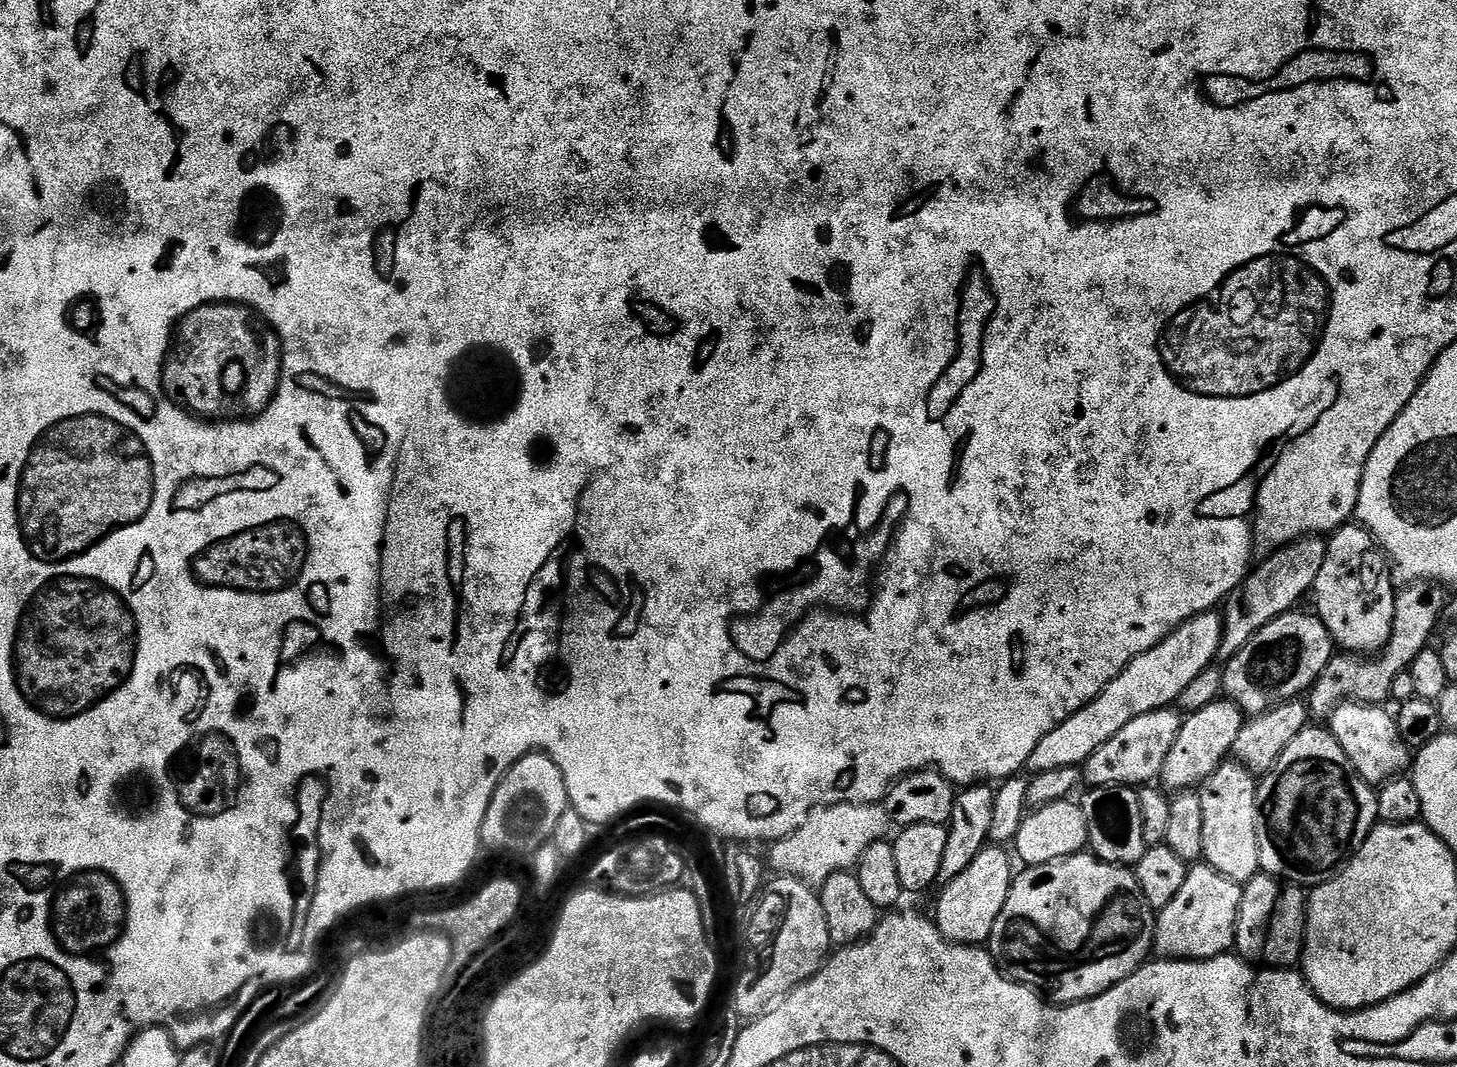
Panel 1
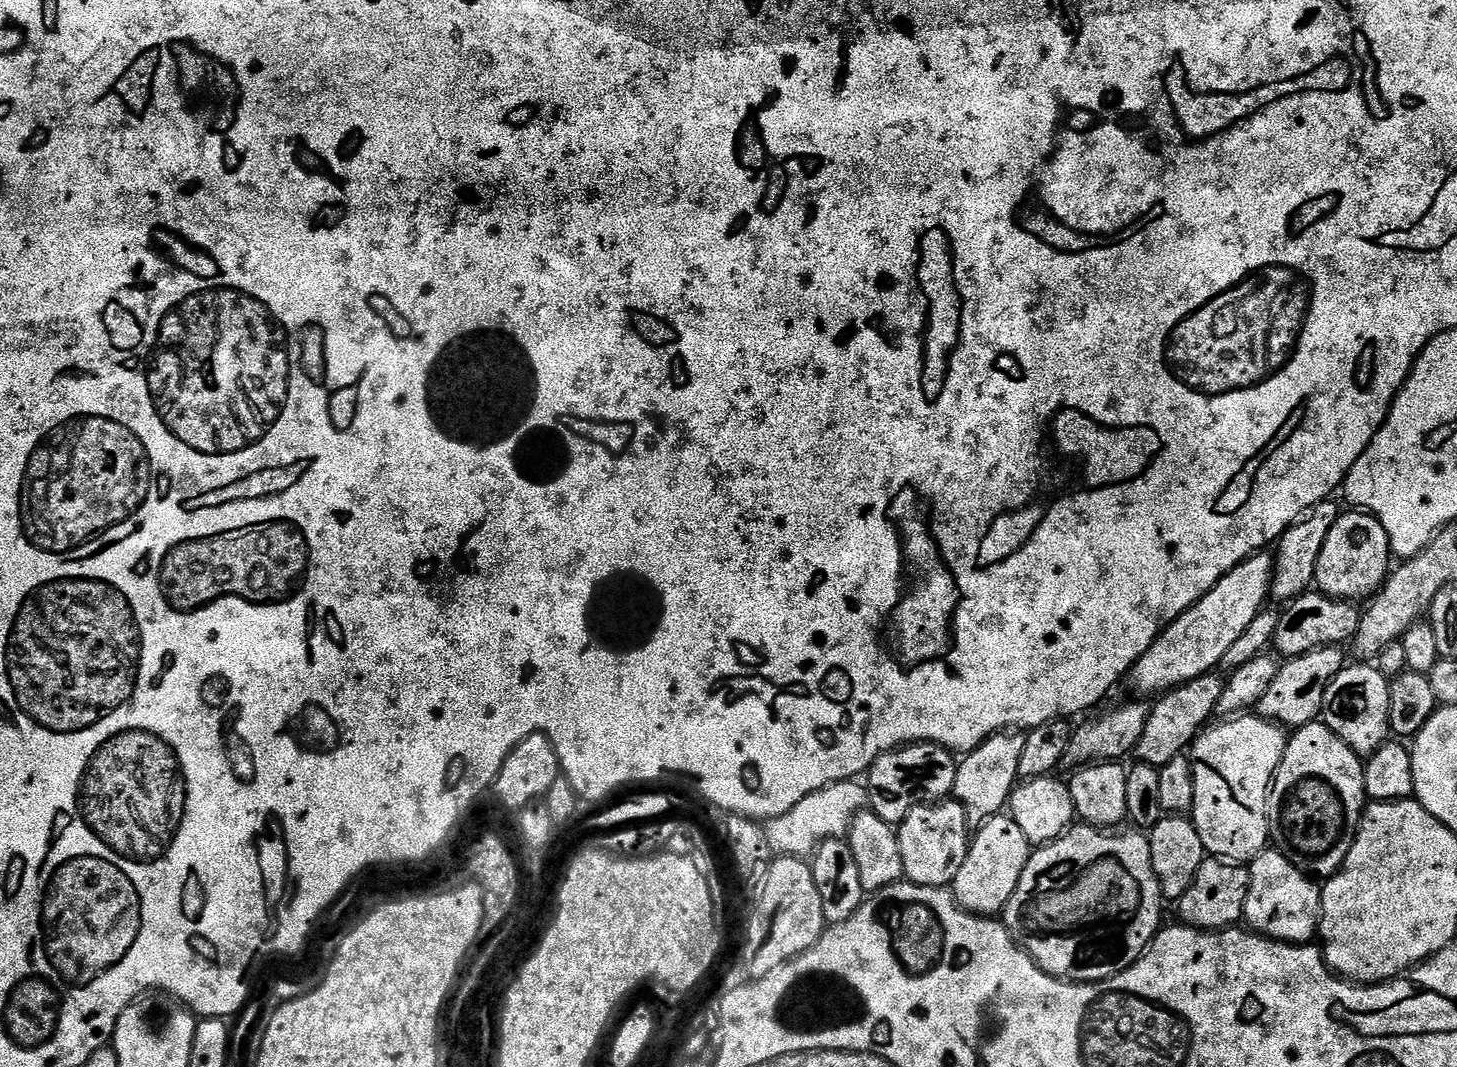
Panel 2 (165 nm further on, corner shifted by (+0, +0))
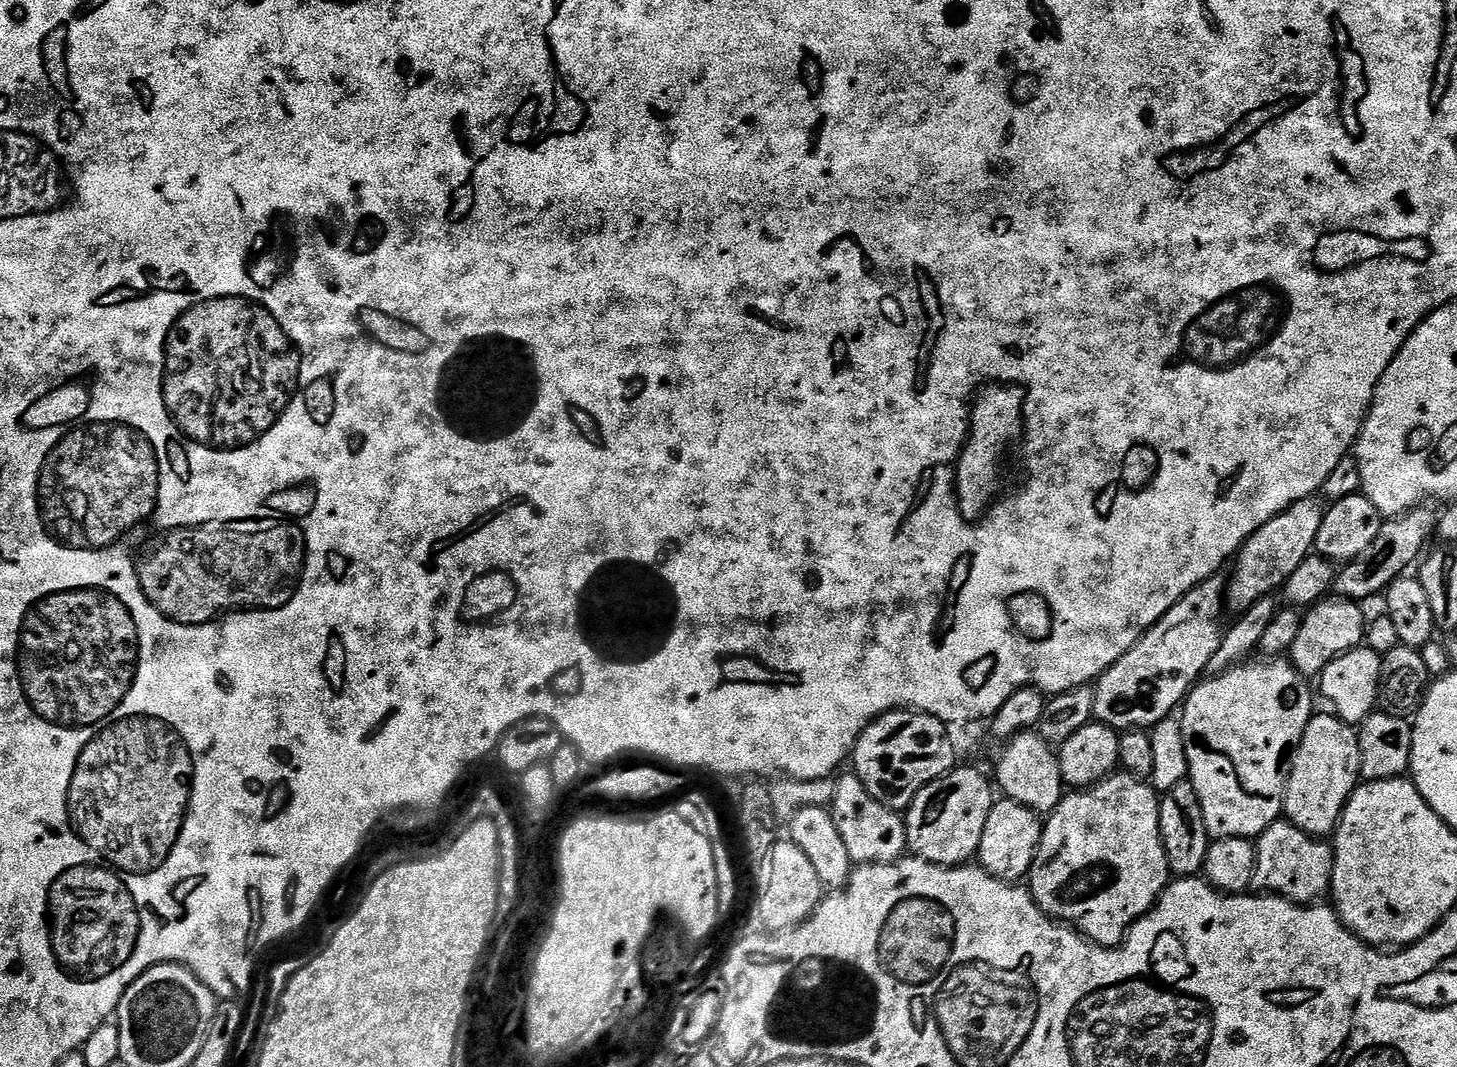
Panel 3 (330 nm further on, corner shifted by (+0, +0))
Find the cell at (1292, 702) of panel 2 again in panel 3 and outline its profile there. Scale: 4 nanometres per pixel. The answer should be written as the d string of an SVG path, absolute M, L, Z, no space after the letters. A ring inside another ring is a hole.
M1325 598L1313 604L1303 613L1302 630L1298 630L1298 638L1294 638L1290 649L1292 665L1305 678L1319 677L1334 658L1346 654L1350 650L1361 647L1366 640L1366 619L1359 603L1343 598Z

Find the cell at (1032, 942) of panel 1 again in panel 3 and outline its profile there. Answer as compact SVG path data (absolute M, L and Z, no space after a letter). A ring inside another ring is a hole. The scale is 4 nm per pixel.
M1113 774L1092 788L1069 791L1061 800L1060 805L1054 811L1047 813L1043 826L1044 833L1040 839L1032 868L1028 871L1026 877L1026 887L1031 892L1034 902L1053 920L1075 928L1081 936L1091 940L1093 944L1097 944L1100 948L1119 948L1120 943L1124 941L1124 937L1131 930L1133 922L1142 919L1154 907L1170 883L1168 859L1160 833L1160 796L1156 789L1147 779L1127 774Z

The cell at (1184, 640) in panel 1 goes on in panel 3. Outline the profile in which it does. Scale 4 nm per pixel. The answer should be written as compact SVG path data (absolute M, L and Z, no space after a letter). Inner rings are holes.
M1319 499L1299 500L1258 529L1235 557L1236 569L1232 572L1232 580L1230 576L1226 584L1227 607L1243 610L1263 596L1273 595L1277 590L1283 589L1290 574L1302 566L1306 557L1313 555L1318 526L1322 526L1325 511L1325 505Z

